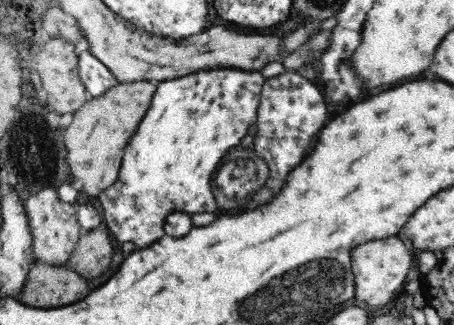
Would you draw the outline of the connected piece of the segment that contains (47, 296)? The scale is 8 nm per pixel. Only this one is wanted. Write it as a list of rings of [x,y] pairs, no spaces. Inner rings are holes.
[[[34,258],[30,262],[29,268],[18,298],[23,304],[44,309],[62,307],[83,300],[90,292],[90,283],[86,281],[86,278],[75,272],[66,263],[54,265]]]

